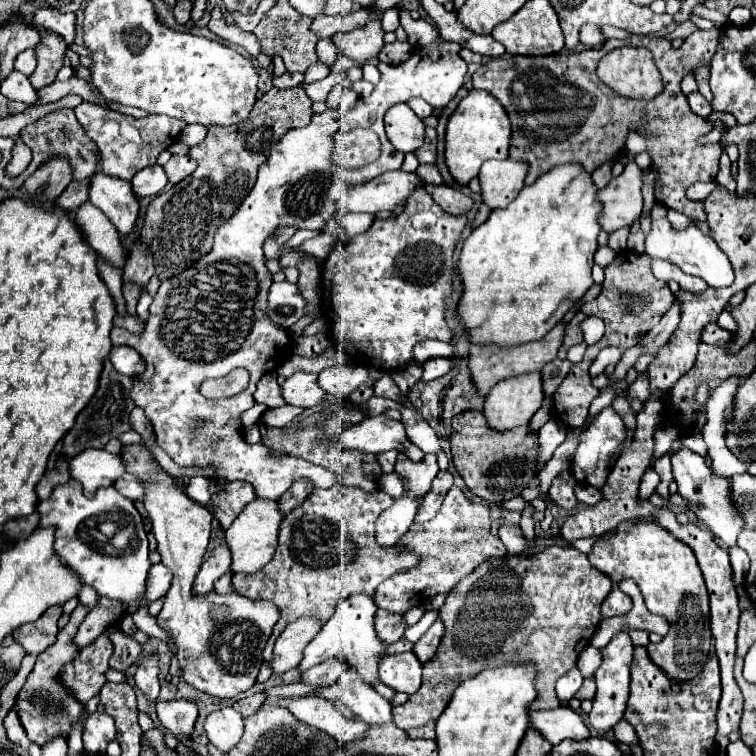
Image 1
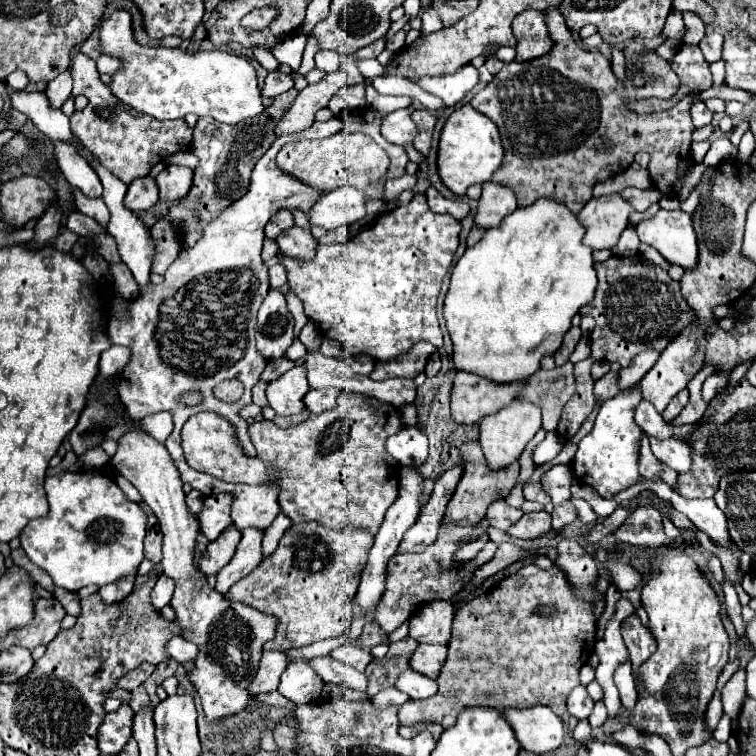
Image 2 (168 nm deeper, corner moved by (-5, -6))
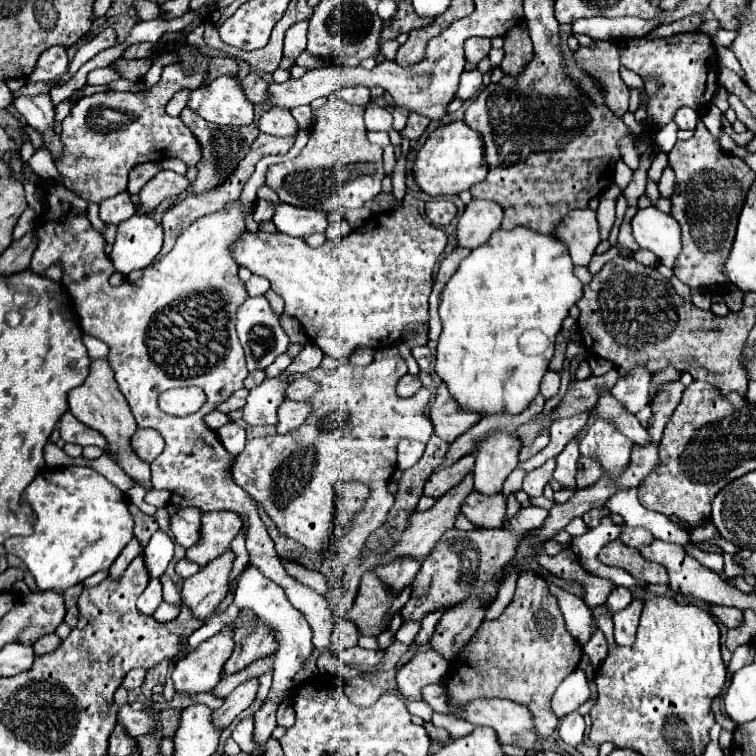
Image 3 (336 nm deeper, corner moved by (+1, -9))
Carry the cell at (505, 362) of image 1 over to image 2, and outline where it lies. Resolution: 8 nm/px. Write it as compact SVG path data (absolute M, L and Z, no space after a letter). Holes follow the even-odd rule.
M458 372L452 388L452 416L456 422L464 424L478 422L510 404L524 384L526 380L516 380L516 384L496 384L494 380L484 380L476 374Z

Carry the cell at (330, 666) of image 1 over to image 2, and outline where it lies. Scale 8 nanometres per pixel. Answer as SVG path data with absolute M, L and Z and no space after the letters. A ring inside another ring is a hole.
M340 646L338 650L338 656L340 656L340 662L344 664L350 664L352 668L356 668L358 672L364 672L366 666L372 662L372 654L368 650L360 650L356 646Z

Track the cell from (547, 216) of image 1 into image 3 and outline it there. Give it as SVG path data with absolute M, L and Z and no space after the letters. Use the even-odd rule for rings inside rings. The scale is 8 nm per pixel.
M516 227L512 231L504 231L498 229L484 245L480 245L478 249L474 249L458 267L458 271L450 277L450 281L446 283L444 291L442 291L442 303L440 303L440 319L442 319L442 335L438 339L438 349L436 349L436 375L446 383L450 395L456 399L458 407L462 411L470 411L470 413L478 413L478 415L494 415L494 413L510 413L510 415L518 415L522 413L538 395L538 385L542 375L548 371L548 363L554 355L554 341L556 335L562 327L562 321L568 317L568 309L572 305L576 305L576 301L582 297L582 283L580 279L572 273L574 263L570 261L570 257L566 255L566 245L550 235L542 235L536 231L530 231L526 227Z

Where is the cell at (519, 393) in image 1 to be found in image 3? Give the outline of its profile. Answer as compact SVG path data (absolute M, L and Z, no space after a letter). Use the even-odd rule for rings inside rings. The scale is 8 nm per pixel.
M502 431L490 433L476 449L476 467L474 467L474 489L484 495L496 495L502 491L506 477L518 465L520 439L514 439Z

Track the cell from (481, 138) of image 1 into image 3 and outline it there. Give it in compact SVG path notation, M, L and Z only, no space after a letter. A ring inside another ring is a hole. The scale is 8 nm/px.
M454 121L450 125L438 127L428 135L426 143L418 151L412 173L420 191L428 193L430 197L458 195L472 185L482 183L486 179L488 165L484 159L484 143L480 133L470 129L464 121Z

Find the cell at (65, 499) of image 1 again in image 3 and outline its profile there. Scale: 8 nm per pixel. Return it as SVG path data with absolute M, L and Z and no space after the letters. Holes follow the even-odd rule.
M60 467L60 469L42 469L36 479L26 487L22 501L32 507L36 515L34 533L30 537L10 537L4 541L6 553L20 557L28 571L34 575L37 588L41 591L58 589L66 591L68 587L82 583L86 577L94 575L96 571L108 569L114 559L120 555L122 547L134 537L134 521L126 505L124 493L112 485L106 477L96 473L92 467Z

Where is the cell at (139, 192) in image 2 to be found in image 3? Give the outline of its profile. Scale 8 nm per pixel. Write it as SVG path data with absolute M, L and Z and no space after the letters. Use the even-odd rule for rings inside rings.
M124 191L124 193L118 193L110 199L104 199L100 203L100 213L98 217L104 221L104 223L122 223L124 219L130 219L132 215L136 213L136 207L134 203L130 201L130 195Z

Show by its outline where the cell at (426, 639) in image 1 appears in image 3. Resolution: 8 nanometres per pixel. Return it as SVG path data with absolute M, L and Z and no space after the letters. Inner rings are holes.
M434 649L418 651L414 659L398 671L398 691L408 701L422 701L422 687L438 683L446 671L448 661Z

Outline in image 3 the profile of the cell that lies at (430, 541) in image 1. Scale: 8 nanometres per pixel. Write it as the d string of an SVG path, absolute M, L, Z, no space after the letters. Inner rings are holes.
M366 571L360 579L354 605L346 611L346 619L356 623L360 635L380 635L380 625L392 601L394 595L390 593L390 589L384 587L384 583L372 571Z

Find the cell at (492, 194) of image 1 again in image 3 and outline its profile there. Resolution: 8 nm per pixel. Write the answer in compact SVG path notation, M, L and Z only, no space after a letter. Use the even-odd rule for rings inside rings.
M470 201L464 215L458 221L458 247L476 249L486 243L494 231L500 229L502 223L502 207L494 201Z

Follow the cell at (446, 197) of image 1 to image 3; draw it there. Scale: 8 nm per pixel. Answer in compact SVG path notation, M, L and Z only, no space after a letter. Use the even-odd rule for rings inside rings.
M434 199L426 203L426 217L432 225L444 227L456 217L456 205L448 199Z

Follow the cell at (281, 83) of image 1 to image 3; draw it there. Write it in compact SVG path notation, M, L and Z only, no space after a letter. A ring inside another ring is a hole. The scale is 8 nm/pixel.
M248 73L244 79L240 79L240 83L242 83L242 91L248 93L248 99L252 103L260 103L260 99L266 99L268 83L256 73Z

